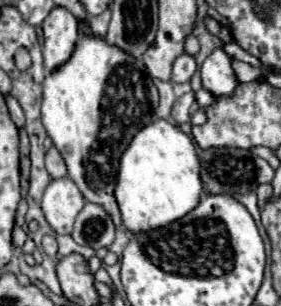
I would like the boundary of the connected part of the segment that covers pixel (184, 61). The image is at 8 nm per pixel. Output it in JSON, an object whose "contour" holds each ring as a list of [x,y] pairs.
{"contour":[[[183,54],[183,56],[179,56],[179,58],[175,60],[175,64],[173,64],[171,80],[173,80],[173,82],[189,82],[195,70],[197,70],[195,58],[189,56],[189,54]]]}

